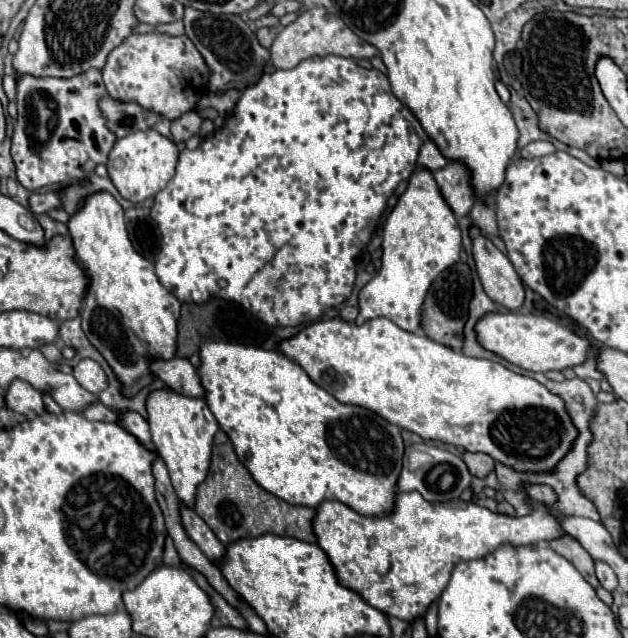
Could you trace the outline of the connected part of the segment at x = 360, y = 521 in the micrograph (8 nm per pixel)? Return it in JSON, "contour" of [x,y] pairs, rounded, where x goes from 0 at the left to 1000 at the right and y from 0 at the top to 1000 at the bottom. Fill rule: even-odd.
{"contour":[[[637,771],[631,777],[631,799],[608,812],[576,809],[535,784],[516,787],[503,799],[500,834],[506,840],[510,859],[522,868],[529,887],[535,890],[535,903],[545,918],[573,928],[586,947],[608,956],[611,962],[646,975],[659,975],[662,969],[672,969],[682,950],[701,937],[704,925],[717,909],[720,890],[729,881],[771,875],[774,868],[787,865],[799,853],[828,859],[828,856],[854,856],[860,850],[873,853],[876,846],[901,840],[892,812],[882,809],[873,796],[854,796],[838,809],[806,809],[806,806],[780,803],[777,796],[761,793],[755,787],[739,787],[732,781],[726,784],[726,790],[723,787],[688,790],[675,784],[669,771]]]}

